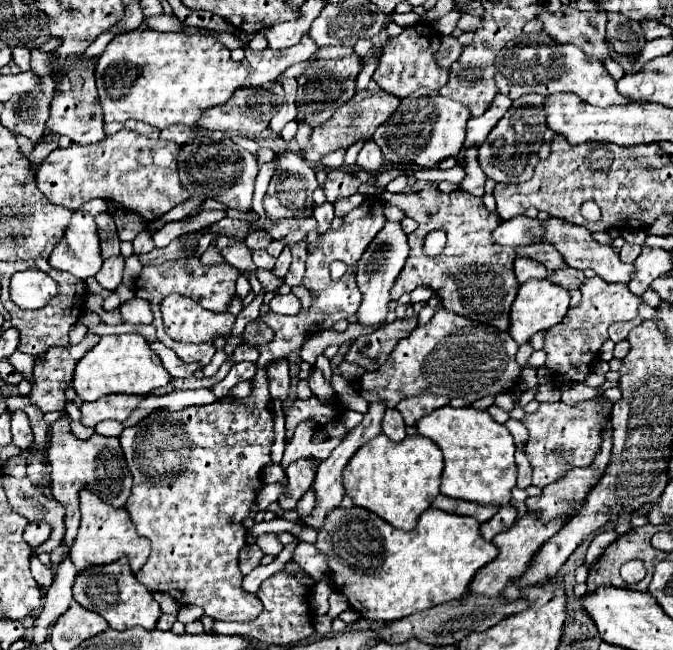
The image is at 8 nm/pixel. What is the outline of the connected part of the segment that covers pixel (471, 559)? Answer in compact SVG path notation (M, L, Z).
M339 507L327 515L323 529L319 529L315 547L319 553L327 557L329 575L335 585L335 591L343 593L349 601L349 607L355 609L363 619L371 621L397 621L415 611L423 611L465 595L473 575L495 559L499 553L497 547L485 541L479 535L479 523L473 517L461 517L453 513L445 513L439 509L427 509L413 531L399 531L379 515L363 509L363 507Z

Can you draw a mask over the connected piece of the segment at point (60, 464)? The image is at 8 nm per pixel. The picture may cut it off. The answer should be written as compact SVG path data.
M63 413L53 425L51 425L51 441L49 441L49 453L47 453L49 465L51 465L51 479L53 487L51 493L53 497L65 505L67 515L65 515L65 541L67 549L73 545L77 527L79 527L79 503L77 503L77 491L79 489L91 489L97 493L103 501L111 505L125 505L127 497L131 493L131 473L127 469L121 445L117 437L103 437L93 433L87 441L81 441L73 435L71 431L71 417Z

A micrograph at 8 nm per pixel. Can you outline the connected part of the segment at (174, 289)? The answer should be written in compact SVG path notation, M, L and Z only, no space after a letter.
M193 255L189 261L167 261L163 265L147 265L143 267L137 283L135 283L135 295L141 297L141 299L147 299L153 307L153 315L155 315L155 321L153 325L157 327L157 339L167 345L169 349L173 349L177 353L177 357L185 363L195 363L195 361L201 361L203 365L207 365L215 353L215 347L213 345L183 345L183 343L177 343L175 339L171 339L167 333L165 333L165 325L163 325L163 319L161 319L161 301L163 297L171 295L171 293L179 293L179 295L185 295L185 297L191 297L194 301L198 302L205 309L211 309L211 311L227 311L227 305L231 301L231 297L235 295L235 279L239 277L237 269L233 269L231 265L201 265L199 263L199 257Z

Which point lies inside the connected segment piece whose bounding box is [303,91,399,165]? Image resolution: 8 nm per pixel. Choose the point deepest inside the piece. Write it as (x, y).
(357, 119)

